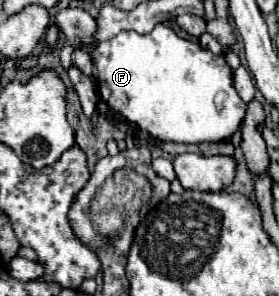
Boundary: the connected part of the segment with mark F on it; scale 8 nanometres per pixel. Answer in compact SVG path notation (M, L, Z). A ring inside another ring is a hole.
M157 24L149 34L137 34L133 30L127 30L127 32L121 32L117 34L115 38L107 40L107 42L101 42L93 54L91 54L93 62L95 62L95 68L97 68L97 84L99 84L99 94L101 98L109 104L111 110L119 112L121 116L125 116L129 122L137 124L141 130L149 132L153 138L157 140L163 140L163 142L183 142L183 144L201 144L201 142L223 142L223 140L231 140L231 136L239 130L241 122L243 122L243 114L245 114L245 102L241 100L241 96L237 94L235 86L233 86L233 70L229 68L229 64L225 62L225 56L215 56L213 52L201 48L197 42L191 42L191 40L185 40L185 38L179 38L171 28L163 26L163 24Z

